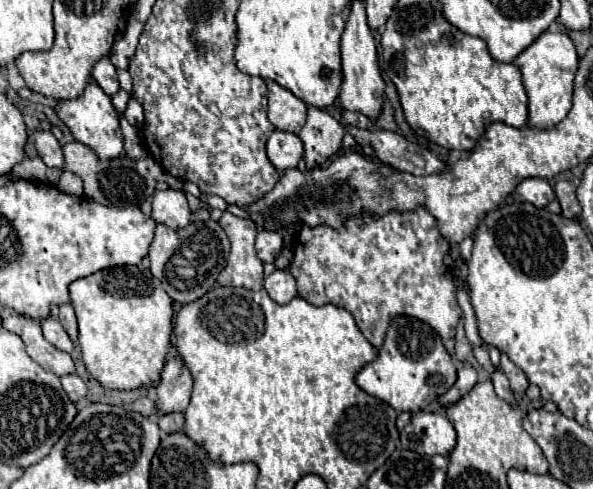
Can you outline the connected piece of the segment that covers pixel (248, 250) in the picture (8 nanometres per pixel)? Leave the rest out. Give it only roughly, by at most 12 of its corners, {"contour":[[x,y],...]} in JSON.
{"contour":[[224,211],[230,241],[218,285],[260,291],[254,221]]}

